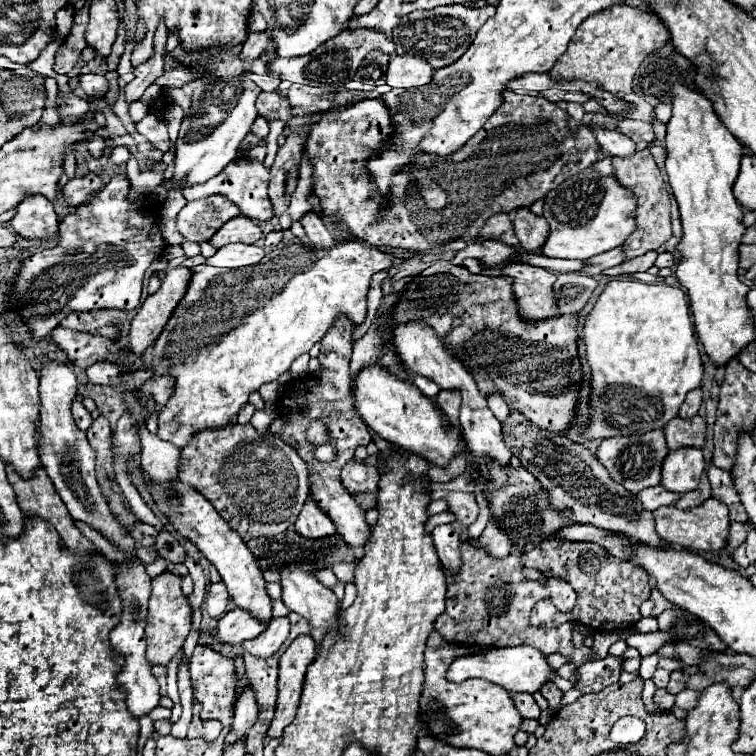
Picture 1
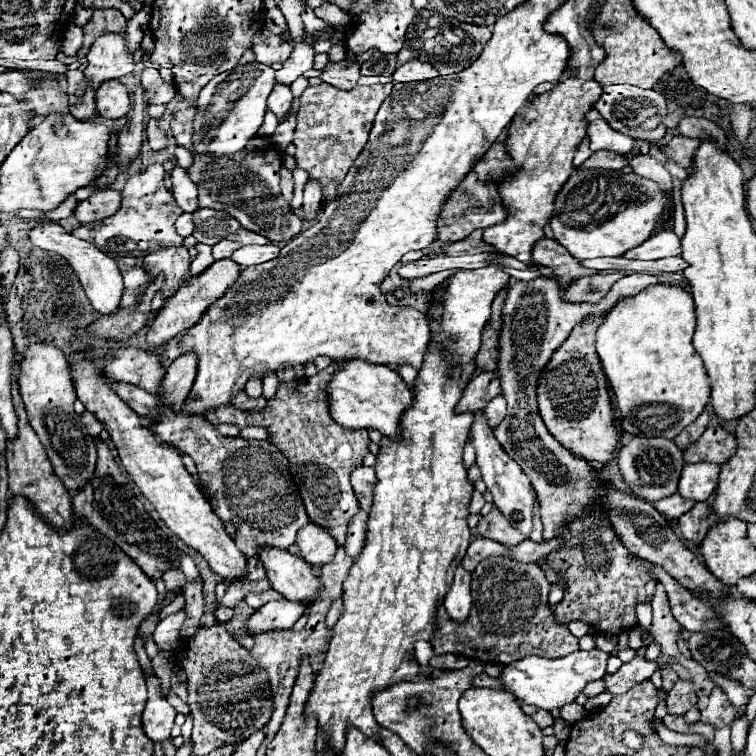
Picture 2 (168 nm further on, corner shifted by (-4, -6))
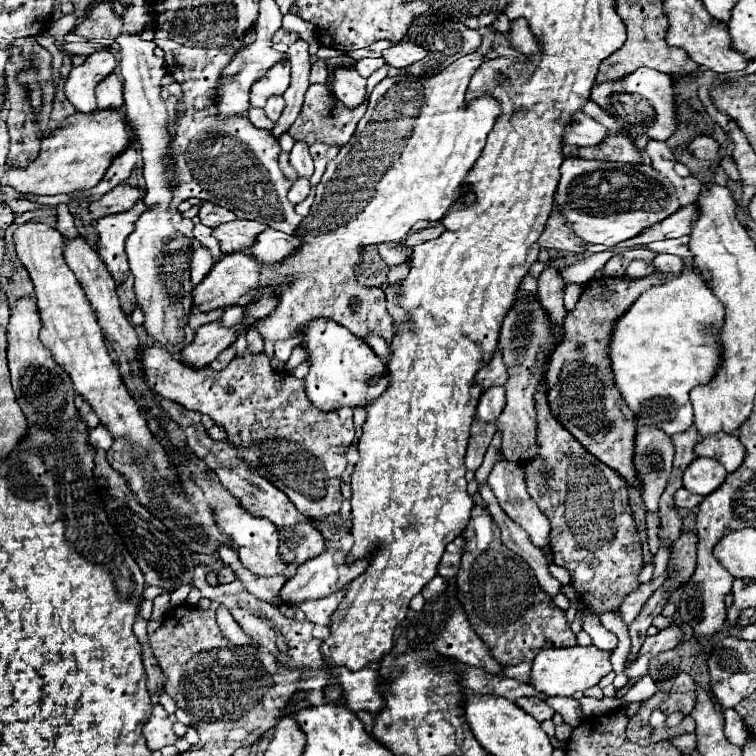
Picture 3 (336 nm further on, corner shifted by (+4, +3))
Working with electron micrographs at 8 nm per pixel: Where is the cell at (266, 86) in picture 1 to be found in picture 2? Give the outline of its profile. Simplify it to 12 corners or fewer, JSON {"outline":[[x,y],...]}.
{"outline":[[274,86],[268,98],[270,110],[284,120],[292,106],[292,92]]}

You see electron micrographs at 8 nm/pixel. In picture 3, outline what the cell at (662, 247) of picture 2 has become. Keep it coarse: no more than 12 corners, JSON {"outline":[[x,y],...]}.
{"outline":[[688,205],[666,217],[658,225],[644,229],[638,237],[619,243],[630,249],[690,233],[698,217]]}

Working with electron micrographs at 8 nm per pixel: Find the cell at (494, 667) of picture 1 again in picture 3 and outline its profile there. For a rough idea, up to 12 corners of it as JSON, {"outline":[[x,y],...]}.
{"outline":[[542,649],[530,685],[572,697],[610,673],[610,653]]}

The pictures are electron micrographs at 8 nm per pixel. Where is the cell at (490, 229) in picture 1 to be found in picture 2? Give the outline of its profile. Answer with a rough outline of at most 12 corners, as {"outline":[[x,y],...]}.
{"outline":[[482,230],[446,244],[442,252],[450,256],[490,252],[482,242]]}

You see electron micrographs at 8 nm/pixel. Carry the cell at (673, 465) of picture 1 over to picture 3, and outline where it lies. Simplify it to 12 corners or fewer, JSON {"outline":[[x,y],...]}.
{"outline":[[696,457],[684,469],[684,487],[706,495],[726,477],[722,463]]}

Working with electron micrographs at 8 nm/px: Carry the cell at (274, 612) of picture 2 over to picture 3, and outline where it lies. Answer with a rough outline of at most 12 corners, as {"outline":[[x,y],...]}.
{"outline":[[324,551],[298,567],[278,605],[320,599],[348,585],[366,561]]}

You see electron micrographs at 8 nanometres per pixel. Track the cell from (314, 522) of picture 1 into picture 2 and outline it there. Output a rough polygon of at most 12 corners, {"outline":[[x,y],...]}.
{"outline":[[312,522],[298,530],[296,546],[312,566],[332,562],[334,538]]}

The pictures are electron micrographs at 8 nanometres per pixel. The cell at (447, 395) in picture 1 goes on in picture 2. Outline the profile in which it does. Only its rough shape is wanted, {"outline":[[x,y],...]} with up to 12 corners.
{"outline":[[478,372],[456,410],[478,412],[502,394],[498,372]]}

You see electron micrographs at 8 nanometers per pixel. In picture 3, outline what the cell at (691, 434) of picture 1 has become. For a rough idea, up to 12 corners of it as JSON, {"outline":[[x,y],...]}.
{"outline":[[714,433],[694,453],[738,469],[744,447],[732,433]]}

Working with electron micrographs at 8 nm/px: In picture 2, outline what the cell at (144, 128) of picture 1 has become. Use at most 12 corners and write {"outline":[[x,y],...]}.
{"outline":[[184,168],[172,170],[172,194],[184,212],[198,210],[198,190]]}

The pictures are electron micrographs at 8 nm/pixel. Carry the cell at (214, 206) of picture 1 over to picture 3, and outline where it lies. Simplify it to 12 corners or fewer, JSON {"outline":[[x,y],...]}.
{"outline":[[202,203],[198,221],[206,227],[218,227],[234,221],[228,209]]}

